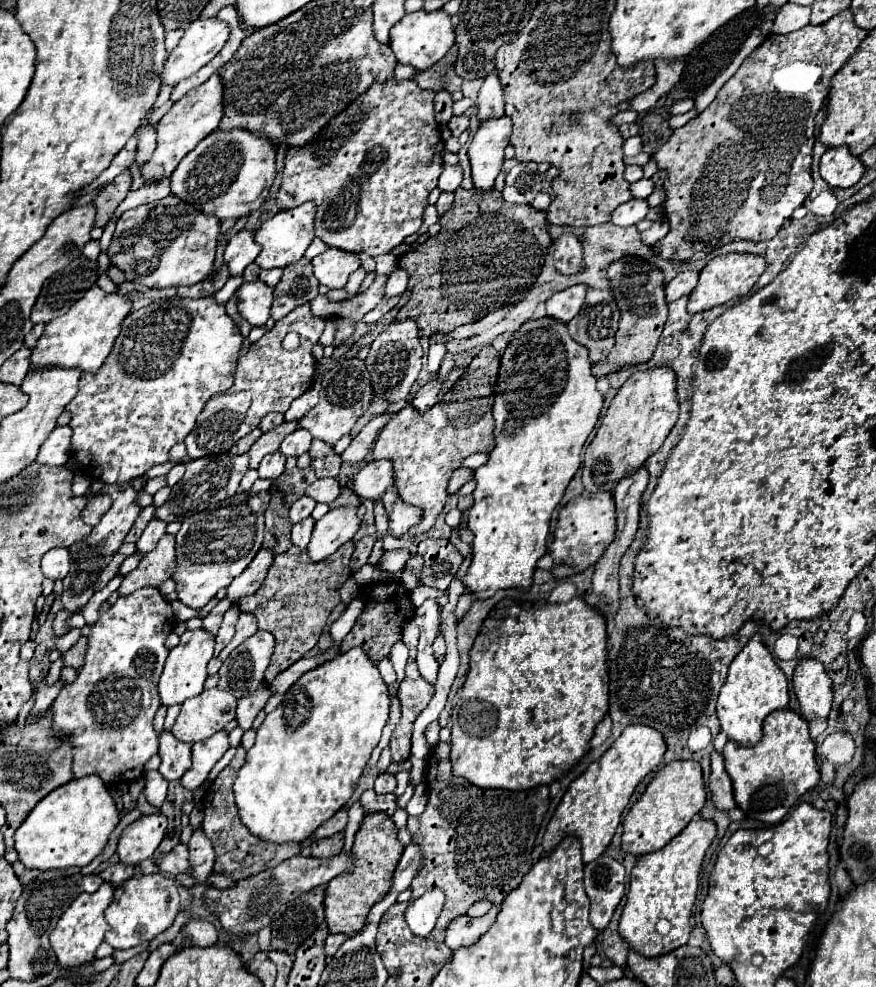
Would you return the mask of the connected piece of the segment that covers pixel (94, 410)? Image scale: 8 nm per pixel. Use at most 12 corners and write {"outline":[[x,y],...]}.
{"outline":[[213,296],[131,312],[81,374],[71,448],[123,484],[233,386]]}

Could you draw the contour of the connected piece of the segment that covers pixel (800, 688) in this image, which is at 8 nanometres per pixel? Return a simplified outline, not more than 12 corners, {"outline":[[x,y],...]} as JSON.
{"outline":[[801,658],[793,688],[811,722],[831,710],[831,678],[815,658]]}

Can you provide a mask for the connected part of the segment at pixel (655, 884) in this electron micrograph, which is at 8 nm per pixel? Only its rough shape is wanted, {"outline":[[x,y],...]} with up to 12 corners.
{"outline":[[691,820],[637,860],[619,936],[645,958],[687,944],[717,834]]}

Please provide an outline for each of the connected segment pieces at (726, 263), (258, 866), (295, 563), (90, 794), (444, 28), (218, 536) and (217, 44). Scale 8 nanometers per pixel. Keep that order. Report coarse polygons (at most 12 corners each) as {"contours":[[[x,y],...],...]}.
{"contours":[[[755,254],[713,258],[687,310],[743,298],[765,272]],[[243,746],[203,800],[215,872],[249,878],[299,854],[257,840],[239,820],[233,782]],[[349,540],[321,562],[293,546],[239,610],[275,636],[267,684],[317,644],[351,576]],[[97,776],[47,794],[15,832],[25,868],[87,866],[119,824]],[[419,10],[393,26],[397,62],[423,72],[455,44],[449,14]],[[267,494],[183,520],[173,582],[199,610],[263,544]],[[199,18],[161,72],[175,86],[203,68],[229,40],[229,26]]]}

